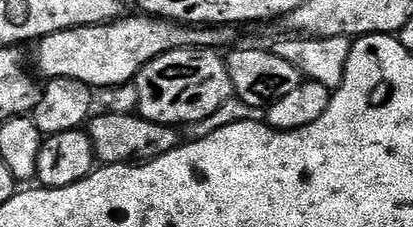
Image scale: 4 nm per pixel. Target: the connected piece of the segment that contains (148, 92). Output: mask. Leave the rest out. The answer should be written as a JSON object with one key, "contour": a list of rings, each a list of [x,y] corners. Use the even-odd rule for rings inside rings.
{"contour":[[[213,48],[172,50],[147,63],[135,79],[137,87],[136,113],[155,124],[185,128],[194,122],[207,120],[207,116],[211,116],[211,112],[219,112],[219,108],[223,103],[228,98],[234,97],[234,92],[233,81],[229,75],[228,61],[222,55],[220,58],[216,54],[217,52]]]}

